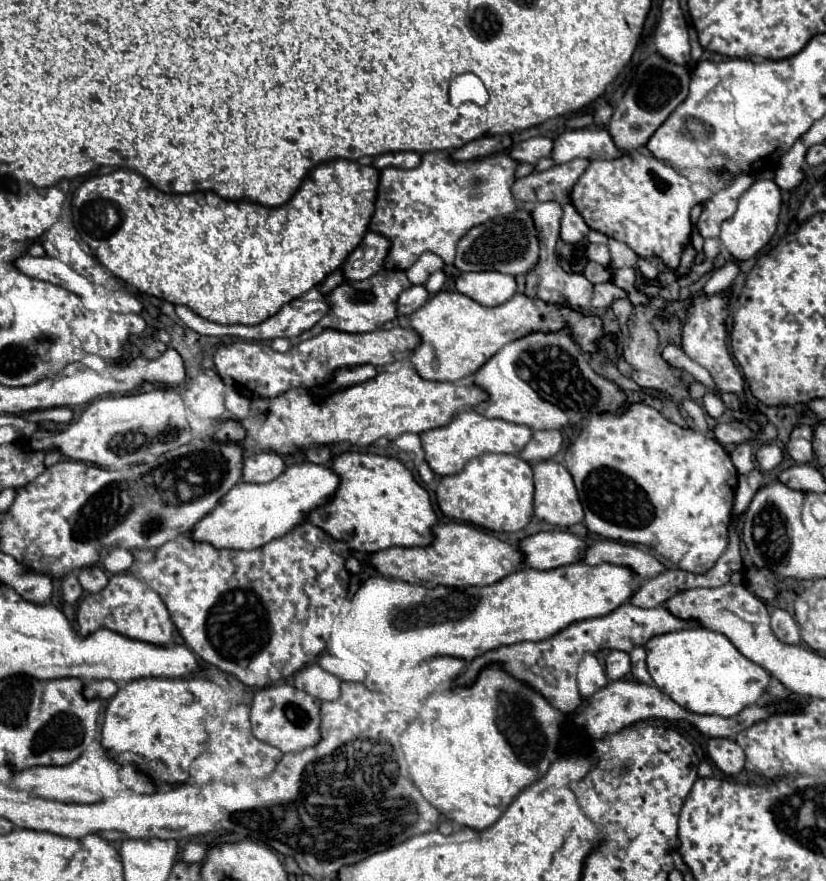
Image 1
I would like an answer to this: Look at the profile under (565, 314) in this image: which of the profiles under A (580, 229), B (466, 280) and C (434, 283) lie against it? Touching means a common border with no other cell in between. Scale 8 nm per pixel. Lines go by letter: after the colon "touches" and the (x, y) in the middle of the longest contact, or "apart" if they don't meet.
A: apart
B: touches (479, 302)
C: touches (437, 292)

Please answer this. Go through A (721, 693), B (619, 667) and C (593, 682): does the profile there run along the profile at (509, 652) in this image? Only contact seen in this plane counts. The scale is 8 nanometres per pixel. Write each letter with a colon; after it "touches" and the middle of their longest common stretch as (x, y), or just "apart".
A: touches (670, 632)
B: touches (619, 650)
C: touches (576, 674)

